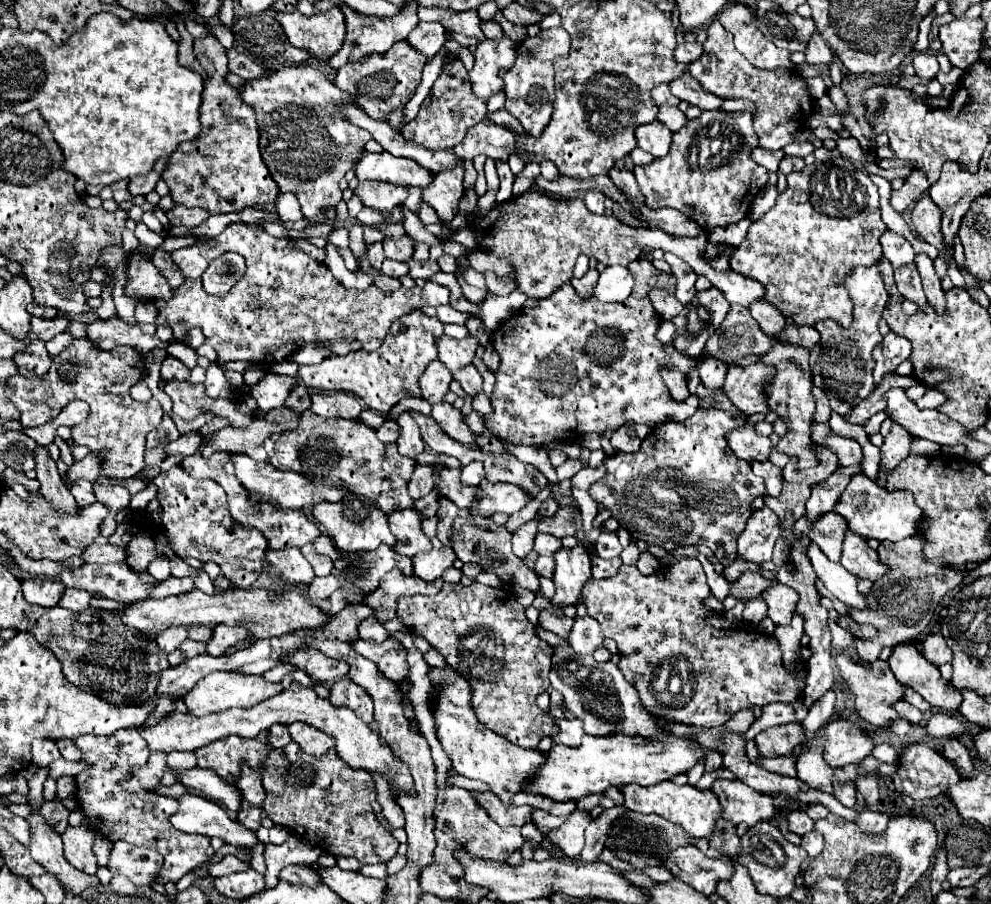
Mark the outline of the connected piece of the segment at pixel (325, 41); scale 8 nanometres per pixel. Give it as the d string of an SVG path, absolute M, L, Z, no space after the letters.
M337 6L313 16L303 16L297 10L279 12L277 22L283 26L289 42L295 48L303 48L323 62L343 48L345 16Z

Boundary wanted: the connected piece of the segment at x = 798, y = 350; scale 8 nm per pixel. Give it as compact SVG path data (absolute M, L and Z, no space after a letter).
M775 342L771 352L765 354L761 360L767 362L767 364L777 366L777 376L771 380L771 386L767 388L767 394L769 394L769 410L787 420L787 434L779 440L779 450L789 454L789 456L797 456L801 470L817 466L817 458L811 452L811 448L815 448L817 444L811 438L815 398L811 394L811 390L813 390L813 372L811 372L811 366L809 366L809 350L801 348L801 346L793 346L793 344Z

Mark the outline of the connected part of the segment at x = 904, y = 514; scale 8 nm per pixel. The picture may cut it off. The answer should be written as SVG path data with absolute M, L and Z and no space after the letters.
M855 474L845 488L843 496L839 498L839 504L835 506L835 512L839 512L849 528L853 528L855 534L863 538L875 538L879 542L889 540L897 542L907 536L913 536L917 532L917 522L921 520L921 510L913 504L913 496L903 490L889 492L885 486L879 486L877 482L869 480L865 474Z

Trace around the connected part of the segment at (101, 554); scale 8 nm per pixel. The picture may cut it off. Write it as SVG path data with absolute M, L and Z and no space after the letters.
M91 544L83 550L81 558L87 562L87 564L107 564L107 562L123 562L125 560L125 550L121 548L115 548L111 544L105 544L105 546L97 546L97 544Z

